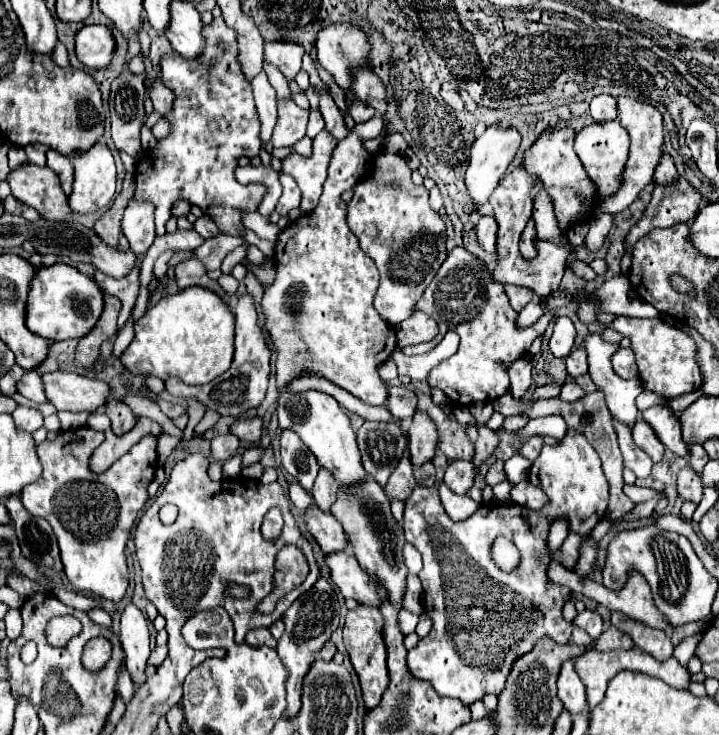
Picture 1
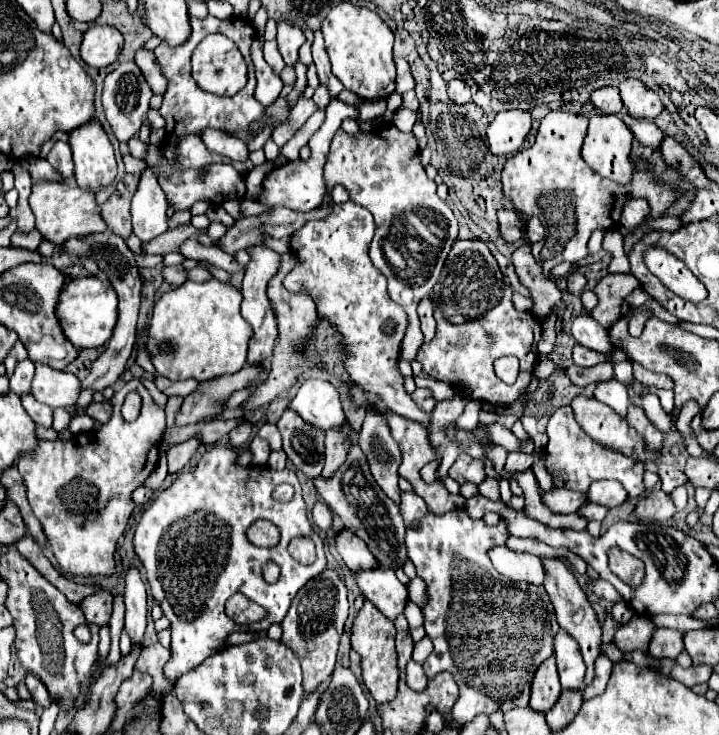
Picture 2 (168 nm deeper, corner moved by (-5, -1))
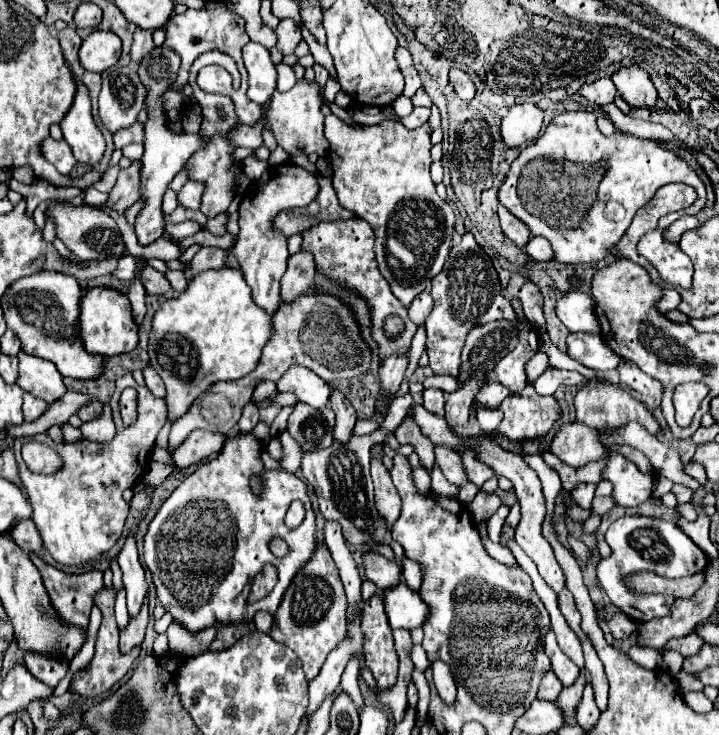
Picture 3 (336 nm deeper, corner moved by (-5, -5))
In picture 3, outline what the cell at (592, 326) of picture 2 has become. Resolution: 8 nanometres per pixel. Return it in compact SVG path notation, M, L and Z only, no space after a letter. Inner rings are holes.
M579 290L567 292L557 302L557 316L567 326L569 332L585 332L585 334L601 332L595 306L593 306L593 298Z

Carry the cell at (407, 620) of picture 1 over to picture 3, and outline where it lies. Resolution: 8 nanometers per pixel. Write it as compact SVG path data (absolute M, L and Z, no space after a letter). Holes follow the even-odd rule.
M415 644L415 646L413 646L413 664L415 664L415 668L419 668L419 670L425 670L425 668L429 666L429 660L427 660L425 650L423 650L421 644Z

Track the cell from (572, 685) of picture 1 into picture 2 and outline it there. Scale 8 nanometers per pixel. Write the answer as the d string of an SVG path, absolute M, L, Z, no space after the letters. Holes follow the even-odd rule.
M559 630L553 640L553 650L557 658L561 688L581 690L585 676L585 662L581 650L577 648L577 642L565 630Z

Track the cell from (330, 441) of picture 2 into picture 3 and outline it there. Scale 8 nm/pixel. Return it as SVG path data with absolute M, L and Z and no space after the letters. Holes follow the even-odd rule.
M333 390L333 396L329 400L331 410L335 412L335 428L333 428L333 438L341 444L347 444L347 440L353 436L353 428L357 422L357 414L349 400L339 392Z

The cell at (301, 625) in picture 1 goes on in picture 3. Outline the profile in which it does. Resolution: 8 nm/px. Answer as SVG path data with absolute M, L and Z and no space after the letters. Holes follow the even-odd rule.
M317 544L317 556L307 562L297 576L293 578L289 590L285 592L285 600L281 602L279 612L275 612L275 624L271 628L271 638L289 646L299 660L303 662L303 672L307 680L313 680L317 672L323 668L329 652L337 648L337 644L347 634L347 600L345 590L329 556L329 550Z

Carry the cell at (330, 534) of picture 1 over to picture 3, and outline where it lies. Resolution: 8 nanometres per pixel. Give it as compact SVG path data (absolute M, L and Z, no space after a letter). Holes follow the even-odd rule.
M375 550L363 552L361 554L363 568L365 568L365 578L371 580L379 590L389 588L389 584L401 582L401 566L397 562L387 560Z

